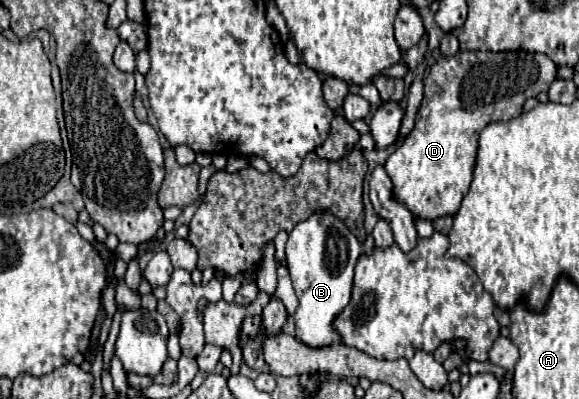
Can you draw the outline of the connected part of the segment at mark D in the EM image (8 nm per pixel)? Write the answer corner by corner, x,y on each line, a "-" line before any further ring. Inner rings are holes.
460,51
454,57
438,59
438,63
430,69
430,75
424,79
424,99
418,109
414,129
386,161
386,173
394,183
396,199
400,199
416,217
422,219
434,221
442,215
454,215
470,189
480,131
492,121
510,121
518,117
528,97
548,91
550,83
556,79
556,69
558,67
554,61
550,61
546,55
528,51

